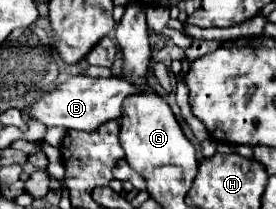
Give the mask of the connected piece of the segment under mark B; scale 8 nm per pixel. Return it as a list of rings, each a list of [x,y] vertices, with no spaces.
[[[116,75],[112,77],[70,77],[68,81],[56,85],[52,91],[48,91],[40,101],[36,101],[30,107],[30,117],[44,123],[46,127],[64,127],[64,129],[78,129],[78,131],[94,131],[102,123],[110,119],[120,119],[122,101],[136,93],[136,87],[128,83],[126,79],[120,79]]]

